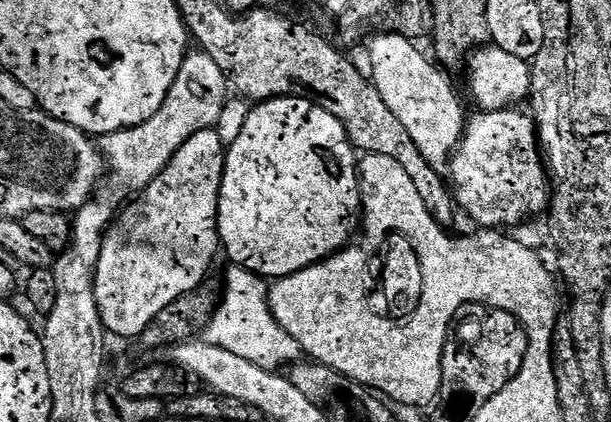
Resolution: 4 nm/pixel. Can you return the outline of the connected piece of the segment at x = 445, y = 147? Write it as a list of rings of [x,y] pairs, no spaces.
[[[387,31],[373,38],[369,44],[369,64],[373,67],[371,79],[379,90],[379,98],[383,98],[391,114],[403,122],[415,146],[419,146],[419,154],[423,154],[423,158],[427,158],[429,165],[437,172],[444,173],[453,153],[457,151],[467,123],[467,112],[461,109],[461,100],[452,82],[432,59],[429,61],[417,49],[414,41]]]

